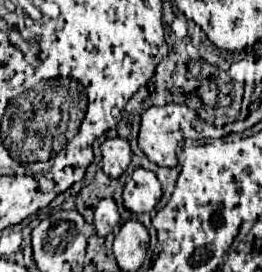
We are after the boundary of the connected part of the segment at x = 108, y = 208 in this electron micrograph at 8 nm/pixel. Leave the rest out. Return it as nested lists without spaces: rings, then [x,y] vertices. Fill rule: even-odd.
[[[105,198],[97,204],[95,208],[95,220],[93,220],[93,226],[95,226],[95,232],[99,236],[107,236],[113,232],[113,228],[117,226],[119,222],[119,212],[117,212],[117,206],[115,206],[115,200],[111,198]]]

